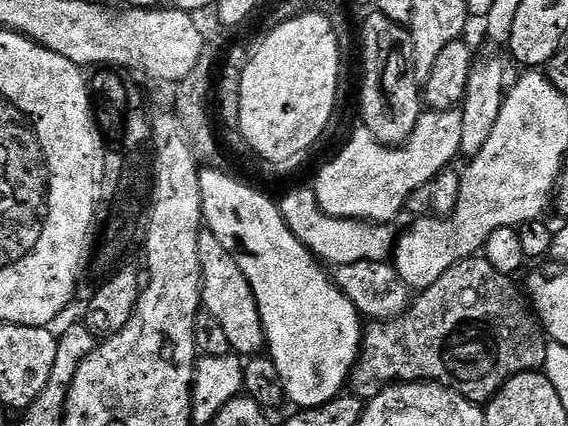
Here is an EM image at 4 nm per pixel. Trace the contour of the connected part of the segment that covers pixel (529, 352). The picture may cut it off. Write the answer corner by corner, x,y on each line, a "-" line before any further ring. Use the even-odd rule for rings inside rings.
485,255
466,257
443,271
433,285
420,290
421,298
416,298
401,316
370,324
370,329
368,326
361,356
351,374
352,392
372,395
394,383
440,383
489,399
515,375
540,370
548,359
550,342
534,306
525,305
525,297
513,280
510,274
499,272

